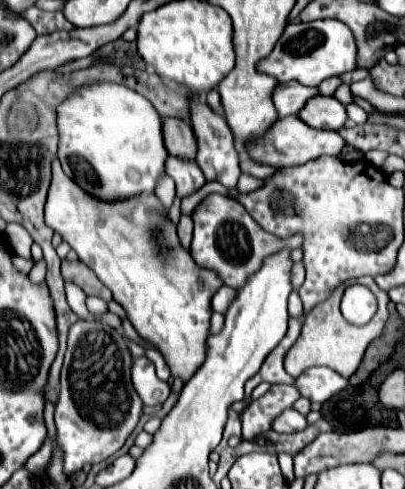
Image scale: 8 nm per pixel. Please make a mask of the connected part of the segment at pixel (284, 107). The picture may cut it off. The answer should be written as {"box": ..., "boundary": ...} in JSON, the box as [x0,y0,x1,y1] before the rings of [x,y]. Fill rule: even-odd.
{"box":[273,82,319,118],"boundary":[[[297,82],[277,84],[277,90],[273,90],[273,102],[275,102],[277,116],[283,118],[283,116],[297,114],[301,106],[305,106],[305,102],[317,94],[319,94],[317,88],[307,88]]]}

